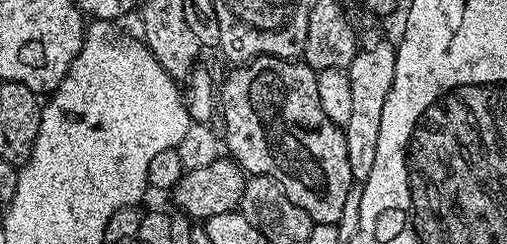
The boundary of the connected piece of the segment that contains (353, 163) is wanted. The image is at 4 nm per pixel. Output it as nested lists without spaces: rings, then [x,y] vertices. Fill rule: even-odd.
[[[376,40],[359,49],[354,62],[347,68],[352,91],[352,109],[350,122],[342,127],[346,138],[346,154],[350,157],[350,174],[353,181],[363,182],[370,178],[370,170],[374,170],[374,158],[378,154],[378,129],[382,127],[382,106],[386,106],[386,98],[390,94],[390,86],[394,82],[394,66],[396,65],[396,44],[388,40]]]

